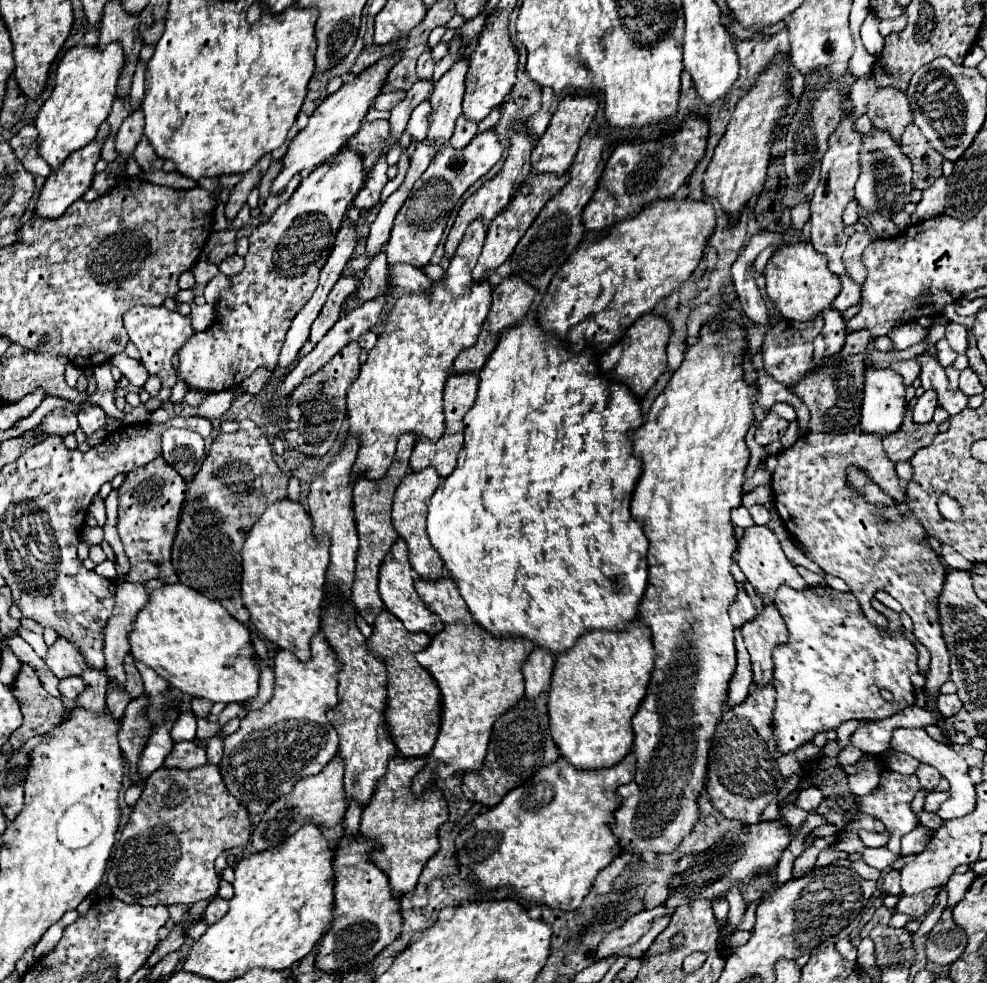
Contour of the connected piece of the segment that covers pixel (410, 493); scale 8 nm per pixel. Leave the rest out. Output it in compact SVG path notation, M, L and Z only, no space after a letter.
M435 468L411 472L403 478L401 486L395 492L395 500L393 500L393 526L395 526L397 534L401 538L405 538L409 544L409 562L411 562L415 574L425 578L425 580L437 580L445 574L443 560L437 554L437 550L431 546L429 536L427 536L427 524L425 524L427 522L427 506L429 506L433 492L439 486L439 482L441 482L441 476L437 474Z

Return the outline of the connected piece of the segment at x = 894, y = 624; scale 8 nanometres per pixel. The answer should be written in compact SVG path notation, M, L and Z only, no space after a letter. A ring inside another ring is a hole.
M817 586L807 590L779 588L775 594L775 606L785 620L789 642L773 650L773 686L777 692L777 706L773 712L773 734L779 752L793 752L799 746L807 744L819 732L837 730L847 720L885 720L909 706L915 704L913 686L909 676L917 672L917 648L909 644L901 634L899 614L883 606L879 600L873 600L873 608L887 618L887 628L879 628L867 620L861 610L861 604L853 594L837 592L829 586ZM887 688L893 694L893 702L881 698L881 690Z

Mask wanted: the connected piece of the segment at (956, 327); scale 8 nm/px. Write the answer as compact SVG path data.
M951 322L951 324L947 326L945 338L947 338L947 342L951 344L951 348L953 348L957 354L965 354L967 344L969 344L967 336L969 336L969 328L967 328L967 326L961 326L961 324L955 324L955 322Z

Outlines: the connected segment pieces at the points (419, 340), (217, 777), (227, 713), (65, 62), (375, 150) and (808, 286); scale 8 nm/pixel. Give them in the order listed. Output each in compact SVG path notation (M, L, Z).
M477 218L465 230L463 242L459 244L455 256L449 260L449 268L445 270L441 280L431 282L431 286L423 292L411 292L397 298L393 310L389 312L385 330L377 338L377 344L369 350L369 360L361 366L357 380L351 384L347 394L347 412L349 412L349 434L361 438L359 456L355 462L355 476L365 474L369 480L379 480L393 462L393 454L397 448L397 440L405 432L413 432L417 436L425 436L429 440L437 440L445 430L445 414L443 414L443 386L453 366L455 356L473 346L477 342L477 334L481 330L483 320L491 308L491 284L487 278L475 282L471 278L471 270L477 264L483 242L487 236L487 224Z
M207 764L205 768L193 770L159 768L147 778L147 786L113 850L111 868L107 874L111 894L127 904L163 906L195 904L199 900L211 898L219 888L219 878L215 872L217 856L221 856L229 848L247 846L251 830L253 824L249 820L249 812L235 796L227 792L219 766Z
M227 704L227 706L225 706L225 710L219 714L219 724L221 724L221 726L225 726L231 718L241 716L243 712L245 712L243 704Z
M111 42L105 48L73 46L65 52L57 66L53 94L35 120L39 130L39 154L49 166L57 168L71 152L87 146L97 136L99 126L107 120L111 104L117 98L117 80L123 66L125 56L121 42Z
M377 120L377 122L365 122L359 130L359 134L351 136L351 144L345 146L345 150L355 150L363 158L363 170L367 172L377 156L381 154L381 144L385 144L385 136L389 136L389 122Z
M807 242L781 246L765 266L765 280L767 294L777 304L783 318L797 322L807 322L813 320L813 316L819 316L825 308L833 304L835 296L841 290L841 280L829 272L825 256L821 256Z

